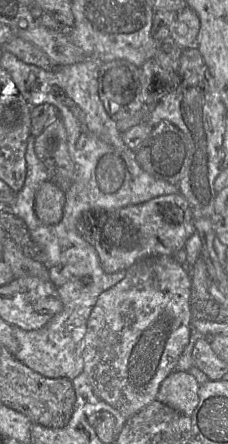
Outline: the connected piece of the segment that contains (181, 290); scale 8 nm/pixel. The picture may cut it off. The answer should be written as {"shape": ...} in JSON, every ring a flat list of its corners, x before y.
{"shape":[[156,255,138,260,126,270,125,277,102,292,87,322,83,361,94,394,121,412,127,419,157,400,161,383,175,369,191,334,190,306,191,274,168,255]]}

